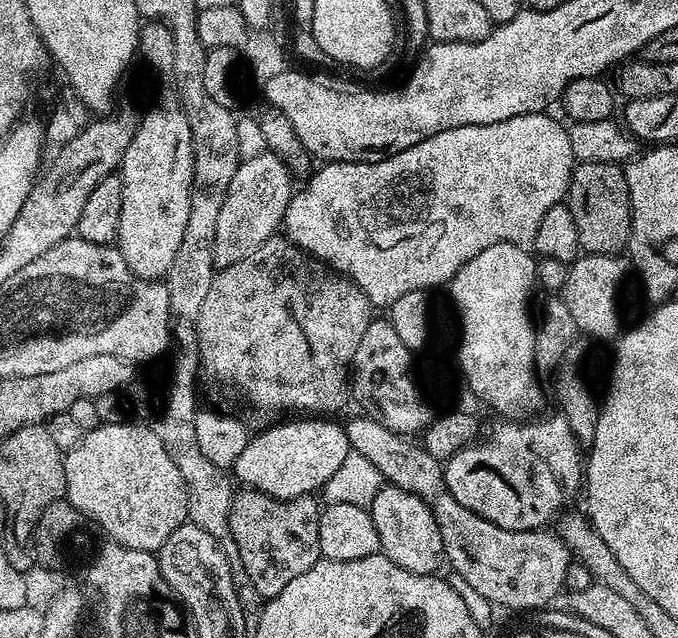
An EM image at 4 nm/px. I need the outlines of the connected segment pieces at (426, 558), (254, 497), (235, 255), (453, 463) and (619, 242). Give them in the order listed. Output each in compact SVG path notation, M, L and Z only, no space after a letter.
M383 486L378 490L370 511L383 555L414 574L431 576L439 569L436 567L442 564L444 554L442 534L438 534L438 522L434 522L434 516L420 498L401 488Z
M245 487L240 491L233 495L229 507L230 534L254 588L263 598L271 598L282 594L282 589L294 582L298 574L306 574L322 559L318 542L322 504L312 494L275 500L255 488Z
M270 151L258 154L258 158L241 160L230 190L226 190L226 202L218 217L218 231L214 233L214 262L217 269L234 266L242 258L250 258L271 236L277 235L283 225L288 203L294 195L294 176L283 161Z
M545 414L537 415L535 418L496 418L493 419L493 424L489 426L488 433L483 433L482 438L477 439L471 444L465 445L464 448L458 449L444 464L444 477L446 478L446 486L450 490L450 494L470 510L474 510L474 514L478 514L482 518L486 518L490 522L494 522L498 526L502 526L506 530L526 530L527 532L535 532L544 530L549 527L548 523L555 521L561 515L564 507L564 500L568 500L576 492L576 487L581 487L582 484L582 451L581 445L577 443L574 434L567 425L566 418L561 414L554 416L544 416Z
M580 162L573 167L566 203L578 226L578 242L589 256L615 256L623 253L632 233L632 203L624 168L606 162Z

